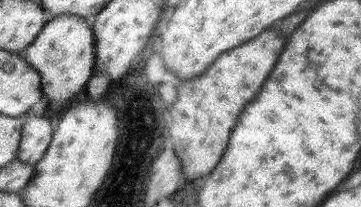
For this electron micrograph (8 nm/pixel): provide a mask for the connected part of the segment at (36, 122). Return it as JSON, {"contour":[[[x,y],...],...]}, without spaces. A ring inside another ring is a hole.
{"contour":[[[33,115],[31,119],[27,119],[23,124],[16,158],[27,164],[39,162],[51,142],[55,131],[54,122],[43,115]]]}

